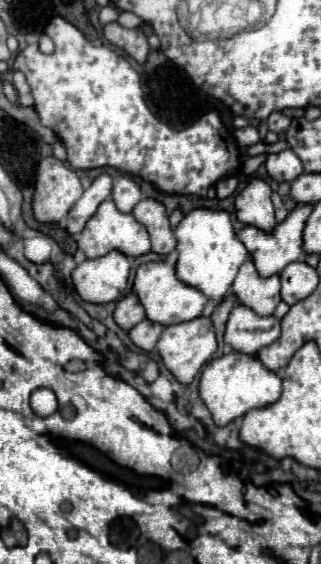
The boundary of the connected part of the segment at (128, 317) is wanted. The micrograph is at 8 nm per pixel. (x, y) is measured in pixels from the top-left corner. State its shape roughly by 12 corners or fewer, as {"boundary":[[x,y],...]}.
{"boundary":[[134,294],[118,300],[114,322],[130,330],[142,322],[144,308]]}

